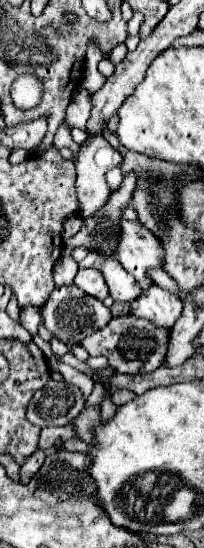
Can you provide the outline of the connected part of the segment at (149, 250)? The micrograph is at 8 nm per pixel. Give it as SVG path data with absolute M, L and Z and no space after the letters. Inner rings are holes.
M121 220L117 260L127 272L135 276L141 288L149 288L153 282L147 278L147 268L161 268L161 244L159 240L143 228L139 222Z

